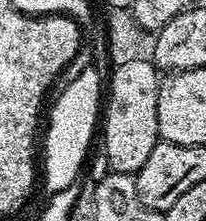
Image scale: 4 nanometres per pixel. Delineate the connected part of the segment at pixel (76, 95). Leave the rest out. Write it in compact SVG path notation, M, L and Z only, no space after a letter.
M94 65L89 66L55 96L44 141L44 187L49 196L77 182L80 169L82 167L83 170L87 160L88 147L100 119L104 93L104 79L101 79L96 68Z

